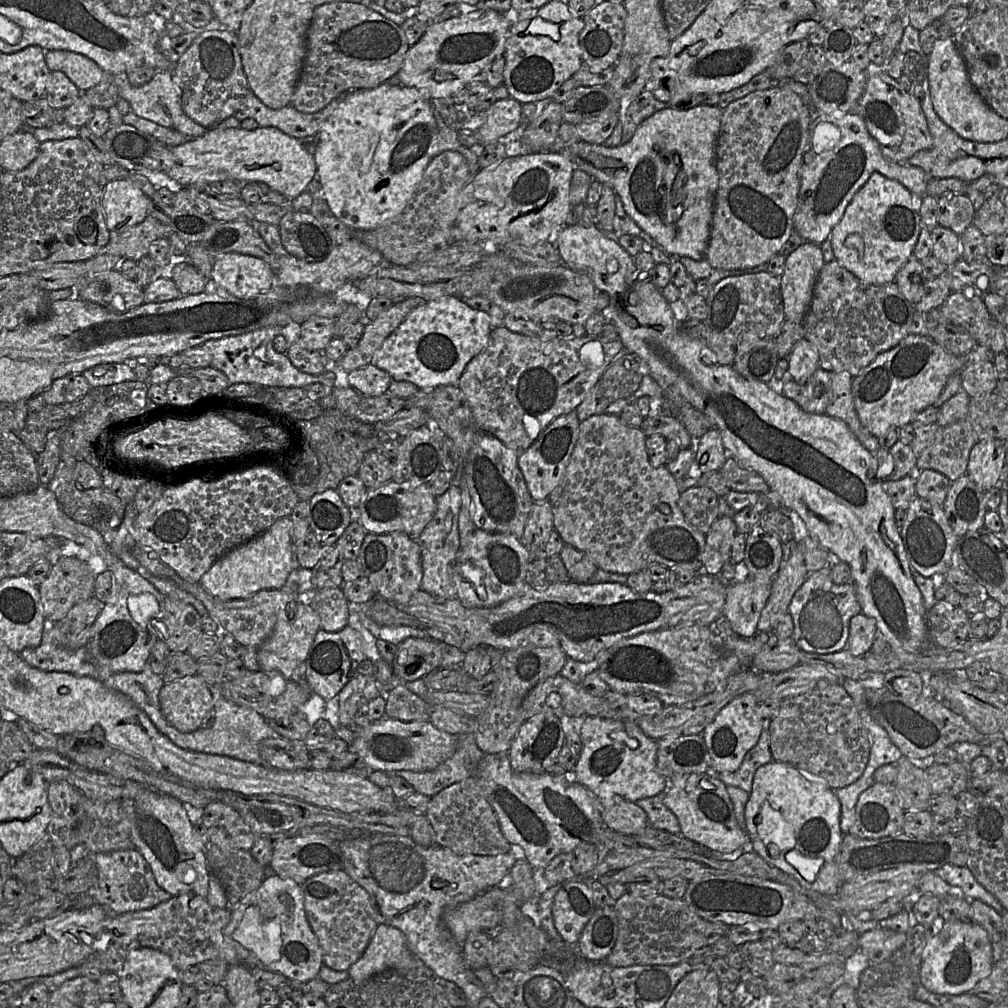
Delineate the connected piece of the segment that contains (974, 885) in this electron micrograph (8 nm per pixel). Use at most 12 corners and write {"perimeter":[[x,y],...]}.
{"perimeter":[[947,863],[934,872],[966,899],[1000,914],[999,900],[967,866]]}

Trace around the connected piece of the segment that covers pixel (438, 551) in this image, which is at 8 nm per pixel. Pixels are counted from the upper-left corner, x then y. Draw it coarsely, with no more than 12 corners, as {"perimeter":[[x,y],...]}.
{"perimeter":[[461,491],[436,498],[417,540],[420,590],[456,598],[450,569],[460,550]]}

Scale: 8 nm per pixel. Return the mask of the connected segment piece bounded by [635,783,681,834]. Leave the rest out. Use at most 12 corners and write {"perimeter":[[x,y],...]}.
{"perimeter":[[669,783],[658,794],[635,803],[648,826],[680,834],[676,816],[664,805]]}

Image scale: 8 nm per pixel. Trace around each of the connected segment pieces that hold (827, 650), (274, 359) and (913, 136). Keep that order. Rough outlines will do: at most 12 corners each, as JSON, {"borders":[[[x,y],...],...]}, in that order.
{"borders":[[[827,565],[789,605],[803,652],[847,649],[862,612],[853,583]],[[299,323],[207,340],[201,347],[230,384],[333,388],[333,372],[303,373],[275,351]],[[869,71],[851,112],[904,163],[933,139],[920,100]]]}

